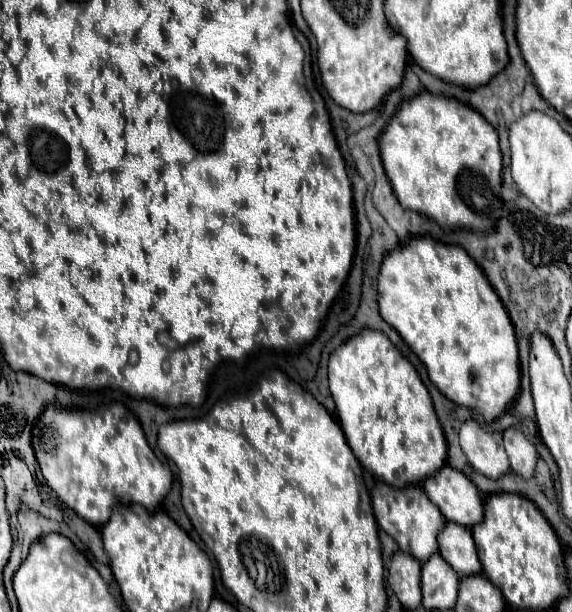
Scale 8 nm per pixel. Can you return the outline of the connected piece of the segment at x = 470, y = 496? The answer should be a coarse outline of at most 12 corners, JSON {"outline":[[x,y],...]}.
{"outline":[[448,464],[422,486],[448,522],[484,518],[480,492]]}

